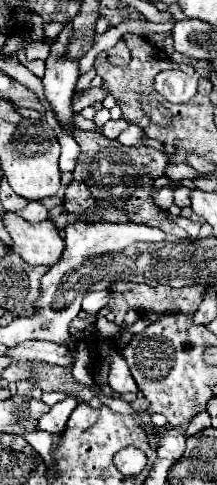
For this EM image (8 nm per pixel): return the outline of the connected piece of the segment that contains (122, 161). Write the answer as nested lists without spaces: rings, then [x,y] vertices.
[[[76,128],[74,140],[80,146],[80,158],[74,170],[74,182],[66,188],[64,194],[64,208],[72,214],[82,214],[90,206],[102,206],[102,208],[122,208],[132,196],[132,190],[140,184],[140,170],[148,168],[148,176],[152,180],[160,178],[166,170],[164,154],[152,148],[132,148],[128,150],[118,140],[106,138],[100,130],[80,130]]]

